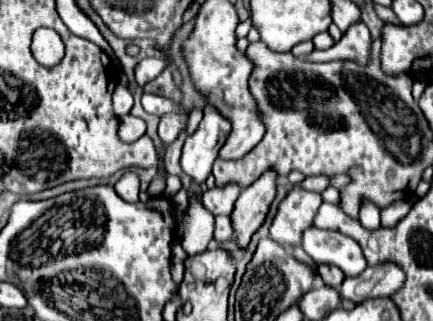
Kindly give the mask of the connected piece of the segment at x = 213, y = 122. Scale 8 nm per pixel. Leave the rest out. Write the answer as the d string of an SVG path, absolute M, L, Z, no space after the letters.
M204 106L204 118L198 130L188 136L182 148L182 170L194 178L196 184L202 184L212 172L212 164L218 158L222 142L230 134L230 120L222 118L214 106Z

